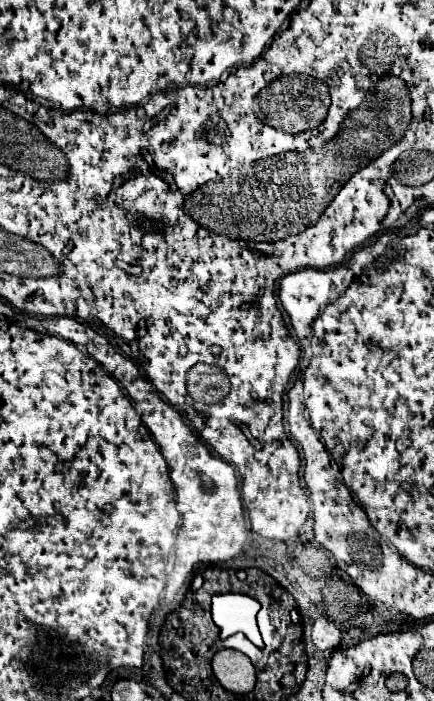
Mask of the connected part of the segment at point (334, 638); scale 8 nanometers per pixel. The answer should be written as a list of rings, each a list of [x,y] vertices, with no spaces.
[[[321,616],[313,622],[311,640],[319,650],[335,650],[341,642],[341,630],[335,626],[335,622]]]

